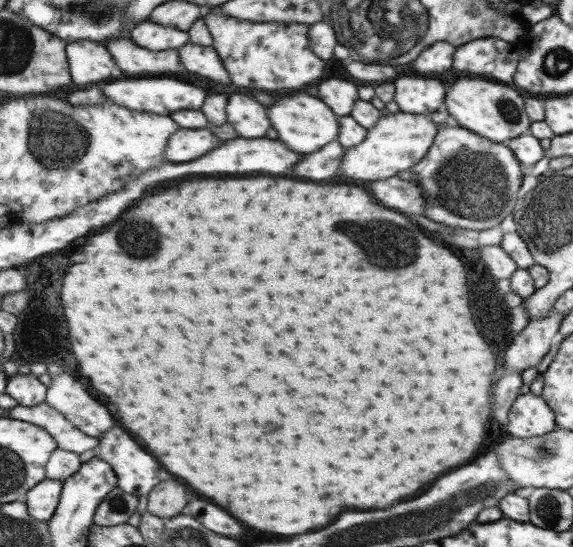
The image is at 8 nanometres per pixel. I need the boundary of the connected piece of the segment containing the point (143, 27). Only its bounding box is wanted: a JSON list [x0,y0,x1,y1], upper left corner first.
[130,19,190,51]

